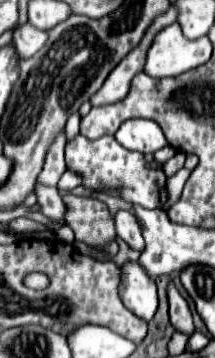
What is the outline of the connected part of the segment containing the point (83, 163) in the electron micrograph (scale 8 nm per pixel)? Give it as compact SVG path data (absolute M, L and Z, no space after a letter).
M78 134L66 144L66 166L84 178L84 186L90 190L120 188L122 198L144 208L160 208L160 190L166 186L166 174L162 170L144 168L144 156L122 148L114 136L102 136L98 140L86 140Z

